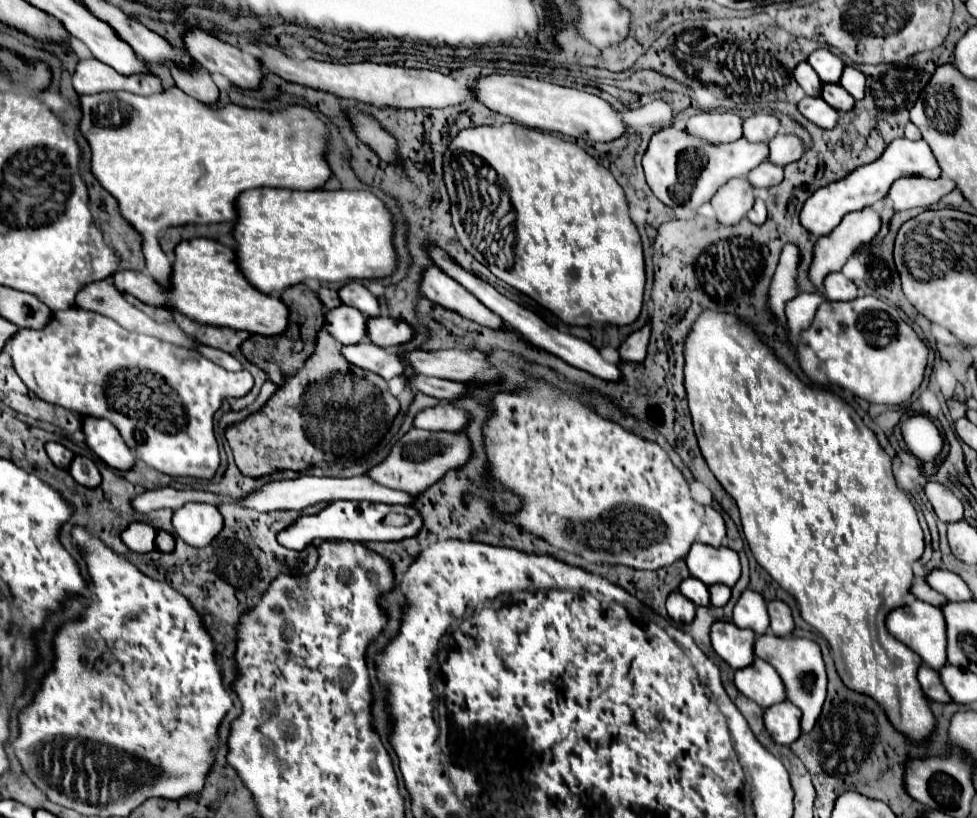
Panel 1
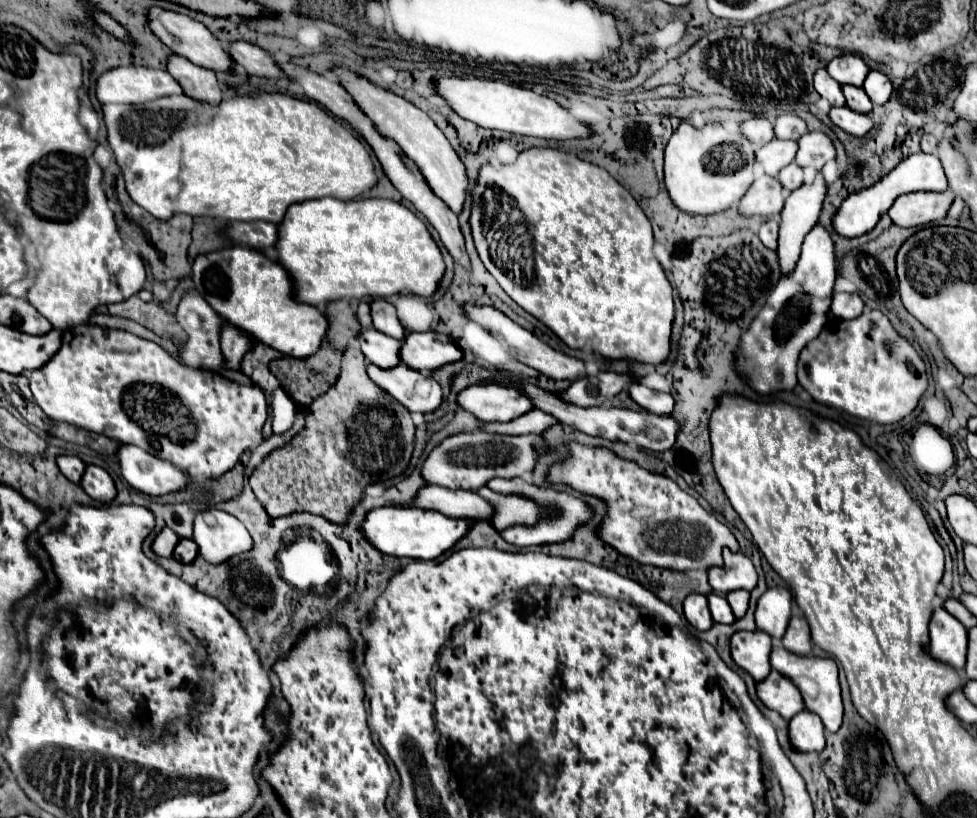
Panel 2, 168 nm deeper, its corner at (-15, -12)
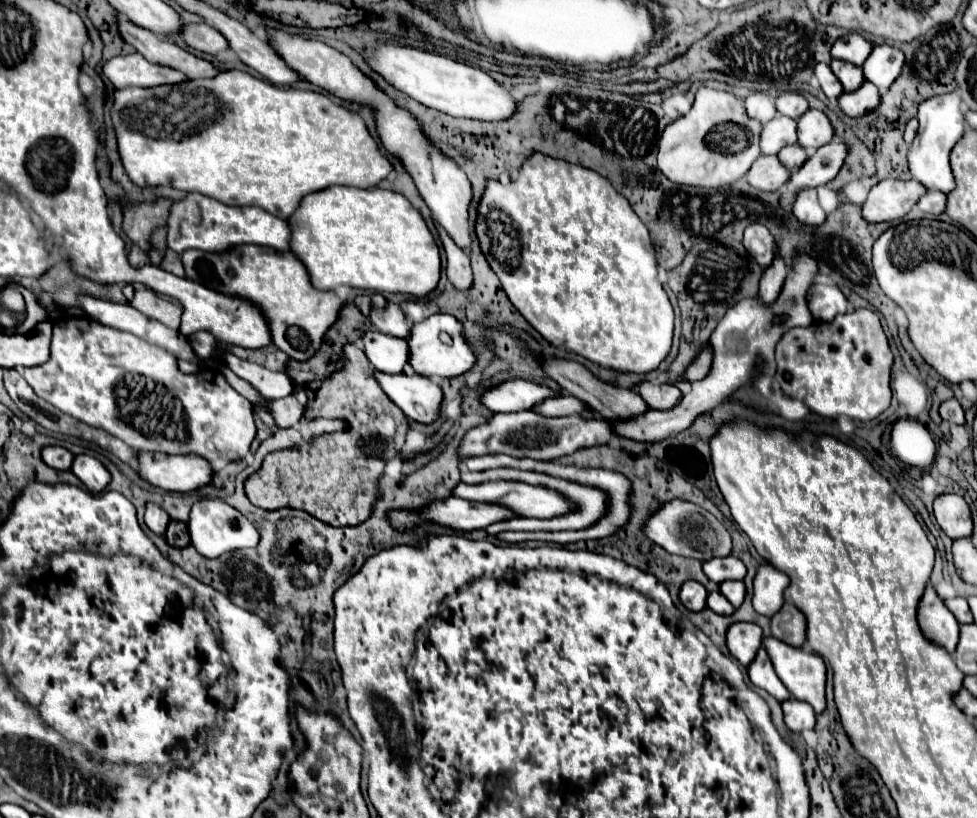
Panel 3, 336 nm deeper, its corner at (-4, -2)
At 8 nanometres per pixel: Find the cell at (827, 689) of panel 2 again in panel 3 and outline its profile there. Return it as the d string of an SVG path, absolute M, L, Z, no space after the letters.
M774 636L764 640L764 646L768 650L768 656L774 664L774 670L782 684L788 688L788 692L802 702L808 702L816 714L820 714L826 708L826 696L824 696L824 682L826 682L826 664L818 654L804 652L800 648L792 648L782 640L776 640Z

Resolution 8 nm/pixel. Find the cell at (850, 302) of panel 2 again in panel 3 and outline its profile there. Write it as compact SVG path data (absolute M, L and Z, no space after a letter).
M812 284L812 290L808 290L808 310L812 310L812 320L830 322L836 314L848 310L848 300L836 286Z

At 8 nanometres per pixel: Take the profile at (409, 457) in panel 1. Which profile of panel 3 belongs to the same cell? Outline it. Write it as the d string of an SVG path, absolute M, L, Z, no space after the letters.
M534 410L496 414L488 424L476 426L468 430L462 440L460 456L482 456L482 454L510 454L516 458L536 458L536 460L554 460L566 454L572 454L580 448L610 444L614 438L612 424L602 418L582 418L582 416L566 416L566 418L546 418L536 414Z

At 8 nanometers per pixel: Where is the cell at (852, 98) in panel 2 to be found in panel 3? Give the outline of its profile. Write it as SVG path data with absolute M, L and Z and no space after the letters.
M832 60L830 68L836 74L836 78L842 82L842 86L844 86L846 92L858 90L862 86L862 82L864 82L860 66L852 66L852 64L844 62L844 60Z

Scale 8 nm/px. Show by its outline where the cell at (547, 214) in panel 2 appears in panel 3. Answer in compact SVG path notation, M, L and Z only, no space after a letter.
M534 154L526 160L528 164L524 164L520 168L520 176L510 184L504 186L496 180L488 180L484 198L480 202L478 208L478 220L476 220L476 234L482 246L482 252L486 256L486 260L490 262L492 270L498 274L504 292L508 294L510 302L516 306L516 310L530 322L532 328L536 328L544 340L548 340L554 346L566 346L570 352L580 354L584 358L588 358L594 364L600 364L602 368L610 368L616 372L636 372L636 374L646 374L658 368L658 364L668 356L670 346L672 346L672 336L674 336L674 310L672 304L668 300L668 294L664 292L662 284L658 282L658 268L656 268L656 252L654 246L650 242L648 236L648 228L644 226L644 222L636 216L636 212L630 208L628 200L618 194L612 184L602 178L600 174L582 168L582 166L574 166L568 164L564 160L554 160L550 156L544 154Z

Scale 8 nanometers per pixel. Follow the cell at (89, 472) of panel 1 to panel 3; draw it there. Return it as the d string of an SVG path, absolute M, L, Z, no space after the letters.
M88 454L74 456L70 470L80 478L80 482L90 492L102 492L112 478L110 472L104 468L104 464L100 460L96 460L94 456L88 456Z

